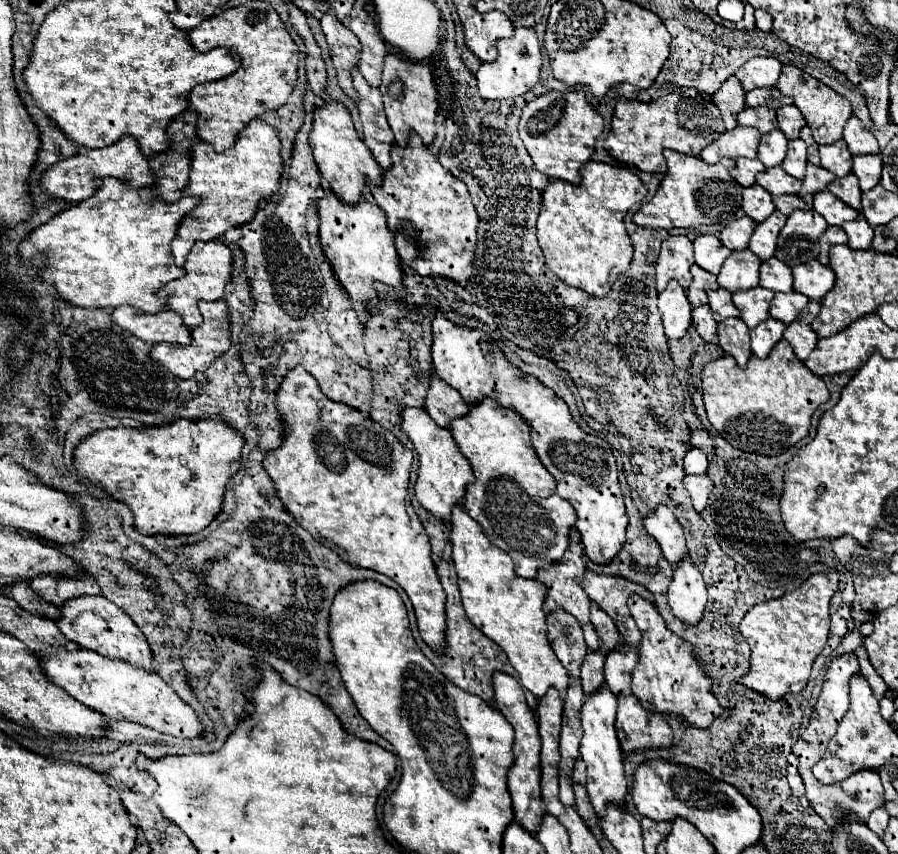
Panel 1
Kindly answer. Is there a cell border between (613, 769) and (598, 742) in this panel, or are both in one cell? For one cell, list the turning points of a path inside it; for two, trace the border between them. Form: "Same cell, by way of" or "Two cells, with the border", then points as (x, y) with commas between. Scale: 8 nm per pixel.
Same cell, by way of (604, 754)

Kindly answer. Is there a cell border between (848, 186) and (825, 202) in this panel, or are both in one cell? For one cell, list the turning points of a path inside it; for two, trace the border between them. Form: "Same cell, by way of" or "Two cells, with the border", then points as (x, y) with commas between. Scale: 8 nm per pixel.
Two cells, with the border (827, 189), (829, 190), (829, 192), (832, 192), (837, 198), (839, 198), (840, 201), (845, 202), (847, 206), (850, 206), (851, 208), (860, 211)

